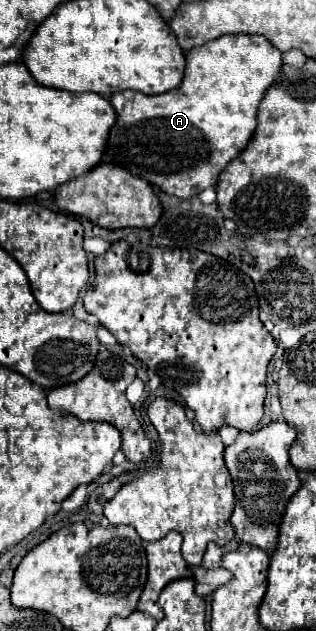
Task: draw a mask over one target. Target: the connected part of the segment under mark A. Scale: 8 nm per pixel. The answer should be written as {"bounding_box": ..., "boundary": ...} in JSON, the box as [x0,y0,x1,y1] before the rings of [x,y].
{"bounding_box":[106,34,282,198],"boundary":[[[232,34],[186,54],[186,76],[176,90],[148,96],[124,90],[110,98],[118,122],[110,130],[106,162],[140,176],[162,192],[194,198],[218,184],[218,174],[256,132],[258,104],[282,72],[282,52],[264,36]]]}

